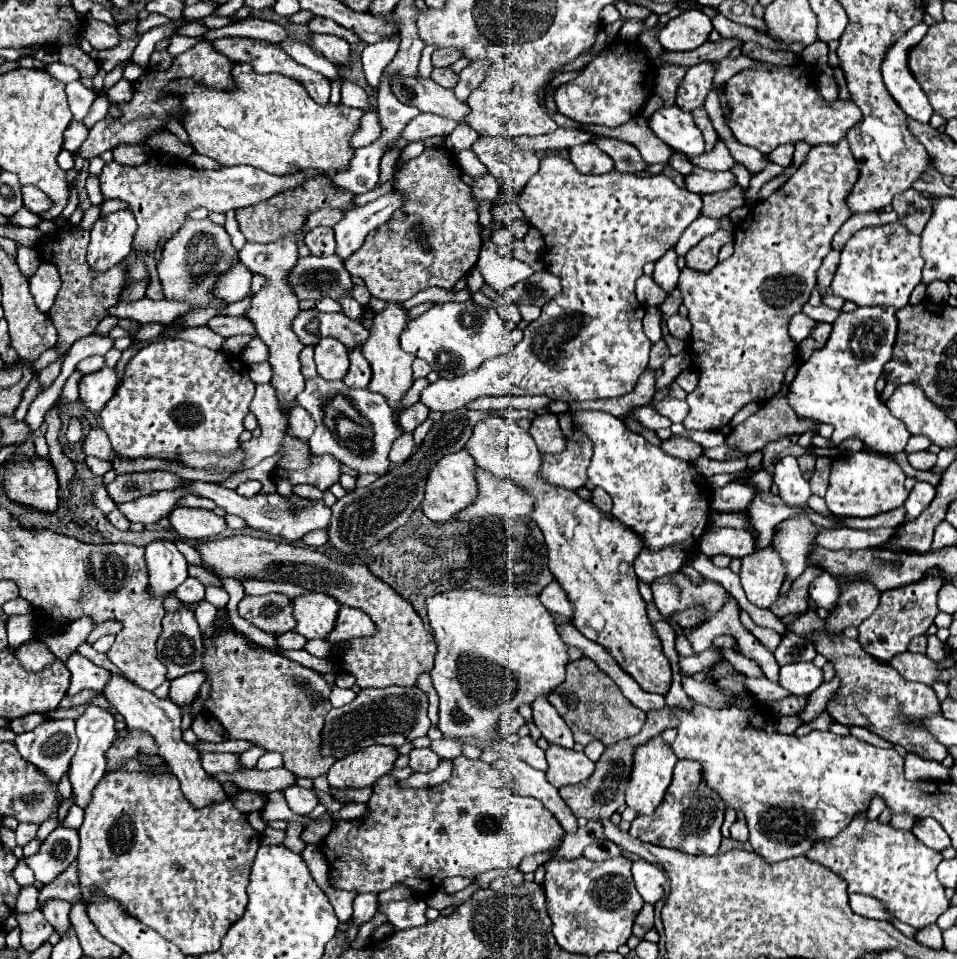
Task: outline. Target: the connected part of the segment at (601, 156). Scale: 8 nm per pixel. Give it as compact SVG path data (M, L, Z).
M584 143L584 145L572 147L570 159L580 173L608 173L614 169L612 159L604 151L596 149L594 143Z

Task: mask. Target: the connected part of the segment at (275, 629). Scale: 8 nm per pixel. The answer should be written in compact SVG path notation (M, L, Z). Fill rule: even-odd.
M268 593L260 597L244 595L244 599L238 603L238 613L260 631L276 637L292 631L296 625L292 617L292 601L282 593Z

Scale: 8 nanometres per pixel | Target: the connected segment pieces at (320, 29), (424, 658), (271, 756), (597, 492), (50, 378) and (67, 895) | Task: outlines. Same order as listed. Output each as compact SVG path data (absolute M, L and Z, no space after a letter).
M314 17L314 19L308 23L308 29L310 29L312 33L330 33L330 35L338 35L338 37L346 39L346 41L348 41L348 43L352 43L352 45L360 41L360 39L356 39L356 37L354 37L354 33L348 33L348 29L344 29L344 27L336 25L334 21L322 19L322 17Z
M226 537L220 541L208 541L196 547L208 567L218 571L222 577L254 577L264 581L284 581L304 587L308 591L320 591L334 597L338 603L362 609L376 623L372 637L360 637L348 641L348 649L336 653L336 663L344 673L356 677L362 689L368 687L390 687L390 685L416 685L422 673L430 673L438 645L430 631L426 631L420 615L414 607L402 599L390 585L378 579L368 565L360 563L338 563L324 553L308 547L294 547L288 543L266 541L256 537Z
M266 753L258 765L258 769L274 769L274 767L282 767L282 759L280 759L280 753Z
M594 489L592 491L592 503L600 509L600 511L604 511L604 513L610 513L610 509L612 509L612 499L610 499L610 495L604 491L604 489Z
M58 359L58 361L50 363L50 365L38 375L38 379L40 379L40 383L42 383L44 389L48 389L48 387L54 383L54 379L60 375L60 367L62 367L62 361Z
M74 861L72 865L68 865L68 869L64 873L60 873L52 883L44 885L44 889L40 891L40 903L58 897L70 903L82 901L82 891L80 891L80 879L78 879L78 861Z

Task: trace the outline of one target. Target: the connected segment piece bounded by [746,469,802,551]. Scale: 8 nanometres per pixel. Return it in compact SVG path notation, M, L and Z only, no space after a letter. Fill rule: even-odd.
M756 471L752 477L748 477L746 481L756 481L756 485L760 485L760 493L754 497L750 509L750 519L754 529L760 533L756 537L756 551L764 549L770 545L772 541L772 529L782 523L784 519L788 519L792 513L800 513L802 509L798 507L790 507L786 505L778 495L770 493L770 485L772 485L772 475L768 471Z

